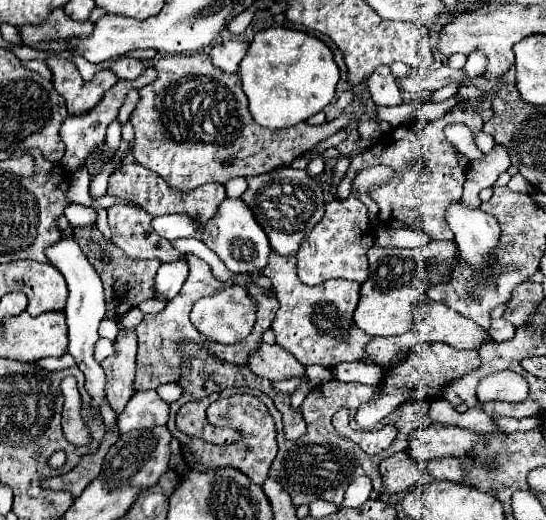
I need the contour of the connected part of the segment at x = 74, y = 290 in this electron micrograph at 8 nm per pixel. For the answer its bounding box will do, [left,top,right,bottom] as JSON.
[46,235,106,407]

